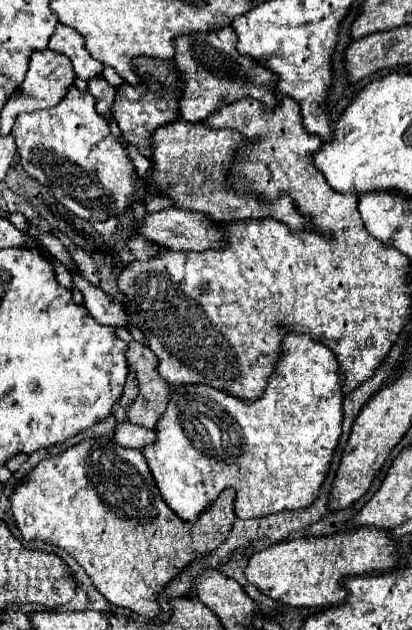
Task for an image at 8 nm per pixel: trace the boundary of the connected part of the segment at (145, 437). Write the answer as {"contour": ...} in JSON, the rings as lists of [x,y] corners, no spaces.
{"contour":[[[126,419],[114,425],[114,441],[122,447],[142,449],[154,441],[154,431],[146,427],[136,427],[136,423]]]}

